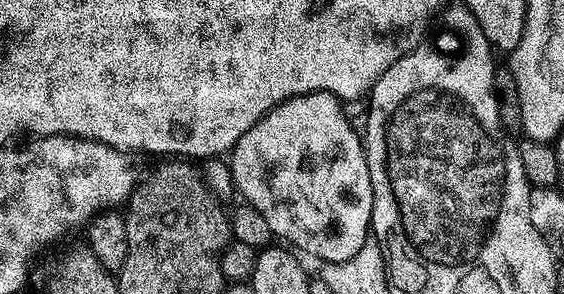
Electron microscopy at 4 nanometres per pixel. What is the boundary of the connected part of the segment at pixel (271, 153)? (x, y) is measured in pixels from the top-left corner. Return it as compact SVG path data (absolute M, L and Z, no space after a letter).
M315 91L305 95L296 95L284 103L279 103L272 110L267 111L253 127L246 129L246 133L242 133L242 137L238 137L238 141L232 146L230 152L230 166L232 168L232 185L238 195L241 195L239 198L243 202L249 203L254 209L258 209L258 213L262 213L262 218L270 224L273 236L277 240L291 245L297 252L305 251L306 254L313 255L314 258L320 259L319 261L324 263L341 263L354 257L354 253L358 253L358 249L362 249L362 245L370 238L372 206L374 205L374 189L370 185L370 169L364 156L362 139L352 130L350 119L343 113L343 102L336 96L325 91Z

